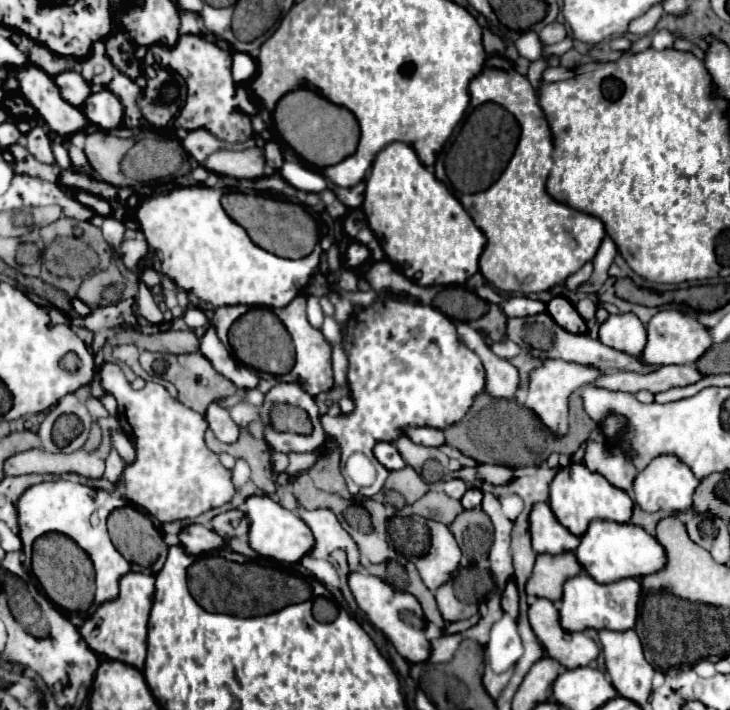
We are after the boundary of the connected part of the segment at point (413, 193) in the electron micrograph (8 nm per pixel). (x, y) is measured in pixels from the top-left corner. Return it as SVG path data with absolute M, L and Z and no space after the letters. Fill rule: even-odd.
M390 143L386 145L374 159L368 181L366 181L366 193L362 203L364 215L368 219L370 229L376 233L382 251L388 255L388 259L396 263L396 267L418 285L462 285L468 277L472 277L478 271L478 259L486 245L484 233L474 225L472 217L464 211L460 201L452 197L446 185L440 185L436 181L434 173L430 173L420 159L416 157L416 151L410 145L404 143Z

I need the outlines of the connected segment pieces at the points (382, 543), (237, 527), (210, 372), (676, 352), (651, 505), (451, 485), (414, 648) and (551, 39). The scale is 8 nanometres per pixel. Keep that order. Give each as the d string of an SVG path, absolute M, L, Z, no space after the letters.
M366 499L366 509L372 515L374 531L372 533L360 533L348 525L346 525L346 531L350 533L350 537L358 545L360 555L364 559L368 559L370 563L384 563L384 561L388 561L388 555L390 555L388 535L386 535L386 511L384 511L382 503L372 501L372 499Z
M240 509L220 513L212 519L212 529L220 537L244 537L248 535L248 521L244 521L244 513Z
M202 353L178 355L178 363L172 363L166 371L168 381L178 389L178 401L204 415L204 409L218 399L226 399L238 391L232 381L216 373L210 361Z
M677 307L662 309L646 325L648 343L638 357L644 365L686 365L700 359L700 355L712 345L710 331L690 312Z
M660 455L648 463L646 469L642 469L632 483L634 501L648 513L674 513L684 511L692 507L692 493L698 485L698 479L692 475L692 471L672 455Z
M448 479L448 481L444 483L444 491L446 491L450 497L454 497L454 499L462 499L462 495L466 493L466 489L468 489L468 485L466 485L462 479Z
M354 571L354 573L348 573L348 585L350 585L350 591L352 591L358 607L368 615L370 623L376 625L388 637L388 641L396 647L396 651L404 659L408 659L410 663L420 663L420 661L428 659L428 655L430 655L430 643L424 637L424 631L402 621L400 611L394 607L394 595L396 595L396 591L386 581L382 581L380 577L374 577L370 573Z
M554 21L554 23L546 25L546 27L540 31L540 41L546 43L546 45L552 45L552 43L562 41L566 35L568 35L568 33L566 33L566 27L564 27L562 23Z

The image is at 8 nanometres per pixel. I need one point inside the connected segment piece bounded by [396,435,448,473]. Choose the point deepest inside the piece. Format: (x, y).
(415, 455)

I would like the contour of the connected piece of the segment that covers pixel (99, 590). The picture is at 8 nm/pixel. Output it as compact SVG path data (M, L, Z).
M44 481L38 485L28 487L22 497L18 499L18 523L20 523L20 541L22 541L22 551L25 555L24 564L31 564L32 546L34 539L38 539L44 533L56 531L64 533L70 539L74 539L92 559L94 569L96 569L96 597L94 597L94 607L98 607L104 601L112 601L118 597L116 585L118 579L130 571L130 563L116 553L108 531L106 531L106 517L110 511L118 505L118 495L110 495L104 491L94 491L86 485L70 483L70 481Z

